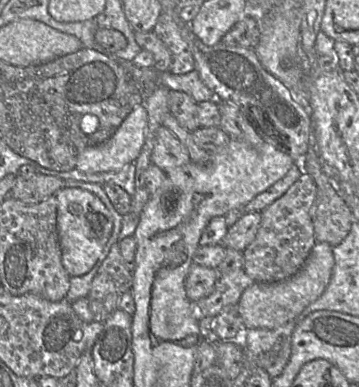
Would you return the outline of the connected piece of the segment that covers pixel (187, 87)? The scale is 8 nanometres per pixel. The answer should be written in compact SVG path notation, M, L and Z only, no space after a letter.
M196 70L181 75L161 72L159 74L159 83L160 86L166 87L169 90L188 94L197 104L217 100L214 93L203 83Z

